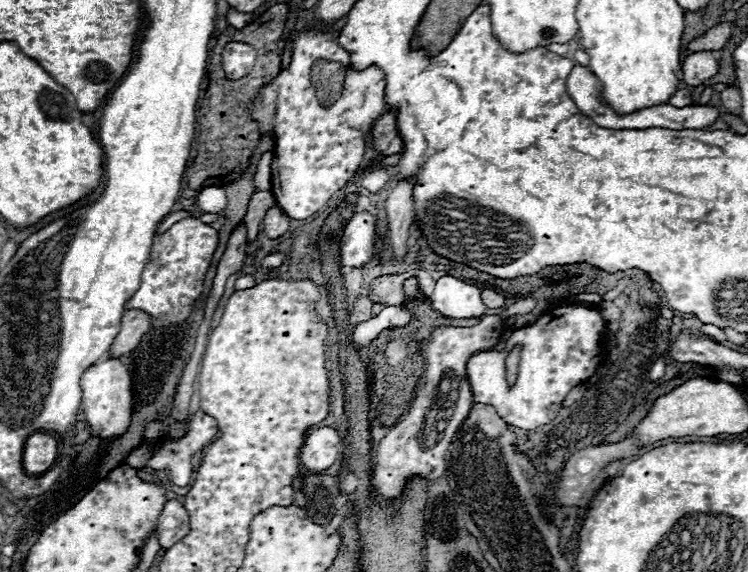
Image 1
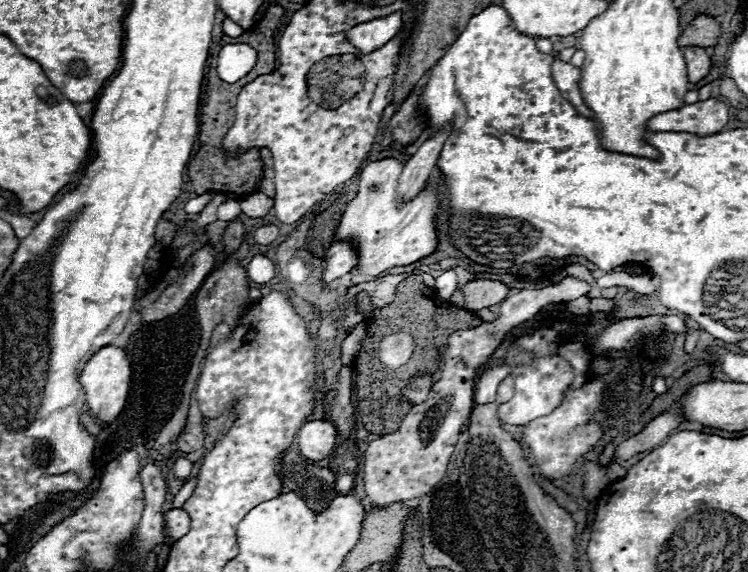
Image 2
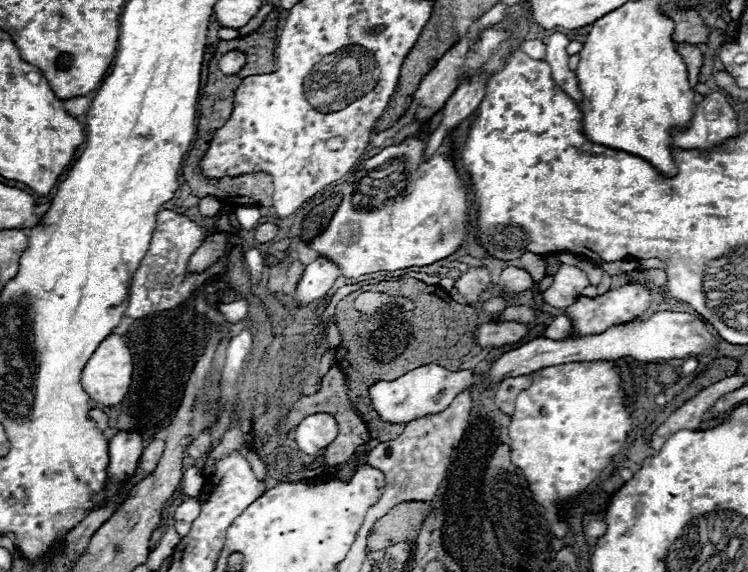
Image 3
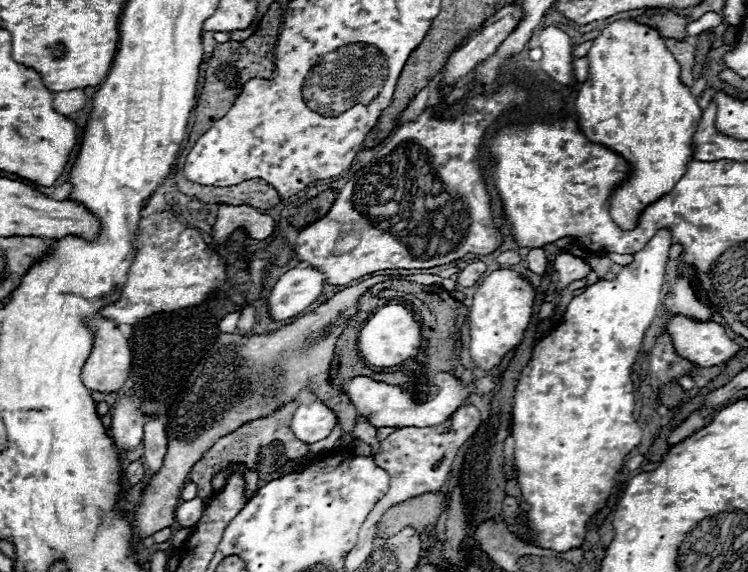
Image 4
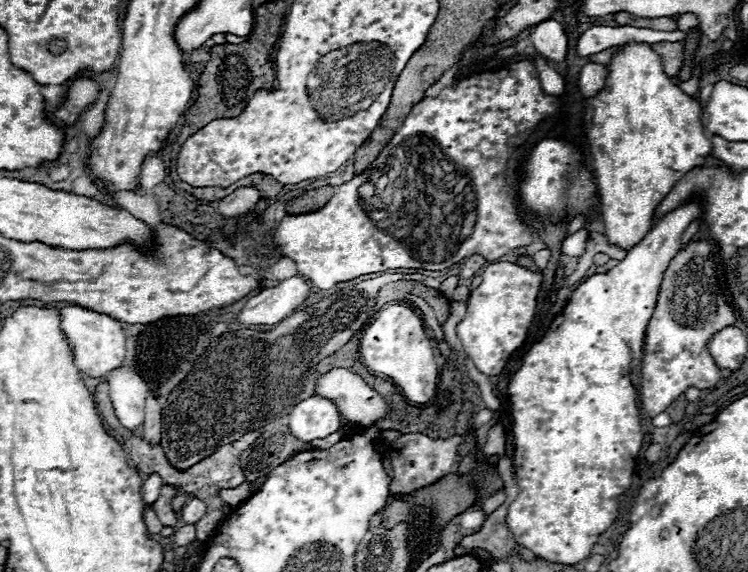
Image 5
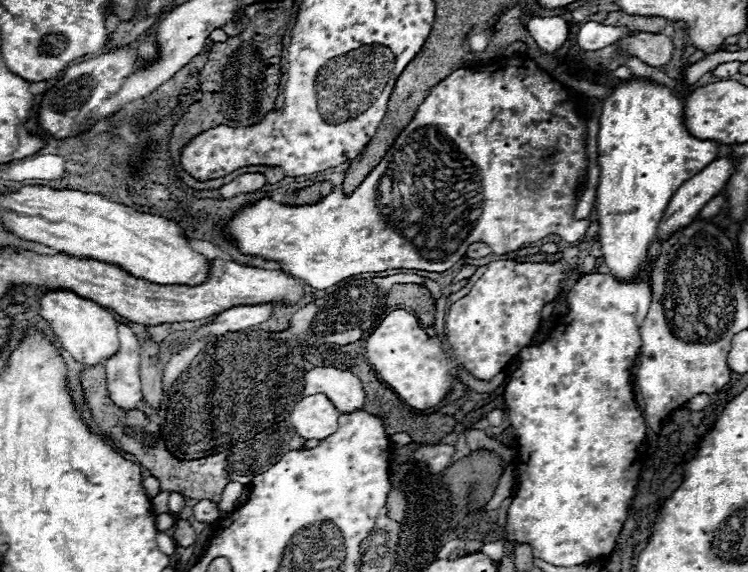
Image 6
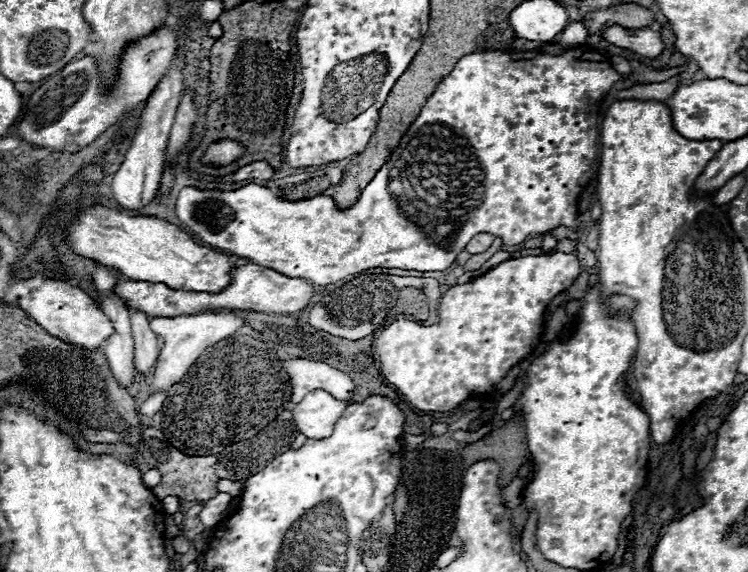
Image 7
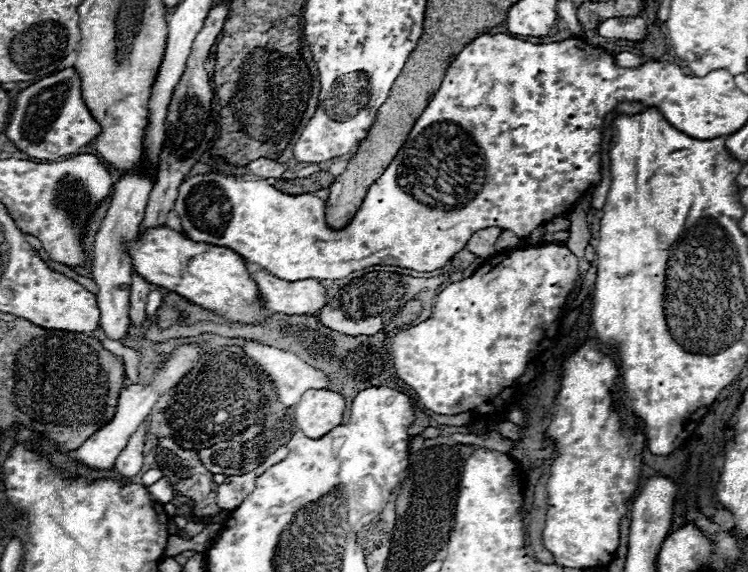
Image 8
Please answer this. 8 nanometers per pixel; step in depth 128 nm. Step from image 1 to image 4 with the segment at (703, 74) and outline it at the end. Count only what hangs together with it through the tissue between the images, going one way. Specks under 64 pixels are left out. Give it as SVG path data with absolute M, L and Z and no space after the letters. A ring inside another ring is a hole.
M666 40L668 44L668 50L674 54L674 58L678 60L680 68L682 68L682 82L686 86L692 86L694 84L694 78L692 78L692 66L694 66L694 46L688 44L688 42L678 42L678 40Z

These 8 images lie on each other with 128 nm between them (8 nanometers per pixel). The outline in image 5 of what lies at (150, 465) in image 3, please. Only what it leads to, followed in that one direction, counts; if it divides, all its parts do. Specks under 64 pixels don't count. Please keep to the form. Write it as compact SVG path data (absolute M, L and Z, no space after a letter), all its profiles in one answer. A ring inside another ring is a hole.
M148 392L148 398L146 398L146 408L144 408L144 424L142 424L142 434L144 438L156 446L160 444L160 438L162 438L162 406L160 406L160 400ZM152 474L144 484L142 484L142 498L144 500L156 500L162 488L162 478L158 474Z

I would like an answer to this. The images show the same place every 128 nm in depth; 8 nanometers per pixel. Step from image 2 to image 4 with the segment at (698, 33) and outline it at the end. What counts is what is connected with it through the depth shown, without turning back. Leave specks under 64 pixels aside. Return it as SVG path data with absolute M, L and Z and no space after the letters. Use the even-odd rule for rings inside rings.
M666 8L648 10L638 20L646 22L646 24L650 24L654 28L658 28L664 38L674 38L674 40L684 40L686 26L690 22L686 16L680 16L674 10L666 10Z

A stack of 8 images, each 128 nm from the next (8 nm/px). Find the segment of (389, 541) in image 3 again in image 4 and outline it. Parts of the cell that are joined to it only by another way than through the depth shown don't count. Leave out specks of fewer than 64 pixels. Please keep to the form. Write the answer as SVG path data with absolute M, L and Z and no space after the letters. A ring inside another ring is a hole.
M432 492L400 502L382 516L376 534L380 538L392 538L406 526L422 534L444 512L444 502L446 502L444 494L432 494Z

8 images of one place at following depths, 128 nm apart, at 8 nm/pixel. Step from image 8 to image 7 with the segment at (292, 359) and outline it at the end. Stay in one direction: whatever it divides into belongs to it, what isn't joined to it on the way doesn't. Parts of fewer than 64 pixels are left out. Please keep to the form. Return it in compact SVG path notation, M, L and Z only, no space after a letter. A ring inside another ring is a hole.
M302 358L284 360L282 366L286 368L294 386L294 394L292 394L294 404L298 404L310 390L318 390L318 388L326 390L340 402L350 404L352 394L354 394L354 382L348 374L334 370L332 366L324 362L312 362L312 360L302 360Z

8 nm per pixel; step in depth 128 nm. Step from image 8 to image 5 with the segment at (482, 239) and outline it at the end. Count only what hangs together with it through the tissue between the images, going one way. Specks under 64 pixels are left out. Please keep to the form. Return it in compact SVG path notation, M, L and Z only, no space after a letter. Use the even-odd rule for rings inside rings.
M474 254L470 258L466 258L462 272L460 272L460 280L470 280L472 276L476 276L476 272L484 266L484 258L480 254Z

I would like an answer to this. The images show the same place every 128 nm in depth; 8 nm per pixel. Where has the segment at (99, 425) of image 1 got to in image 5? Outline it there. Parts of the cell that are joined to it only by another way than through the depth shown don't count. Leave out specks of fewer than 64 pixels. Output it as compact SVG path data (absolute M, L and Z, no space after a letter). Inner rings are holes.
M64 306L60 310L62 314L62 330L66 332L72 350L74 350L74 364L76 368L88 376L106 380L110 370L122 368L126 358L126 336L122 332L122 324L106 314L96 314L92 310L80 308L80 306Z

